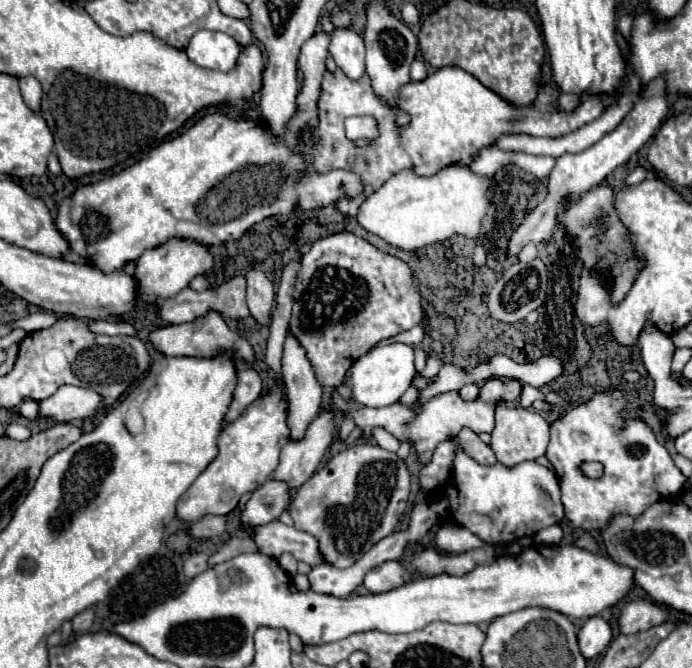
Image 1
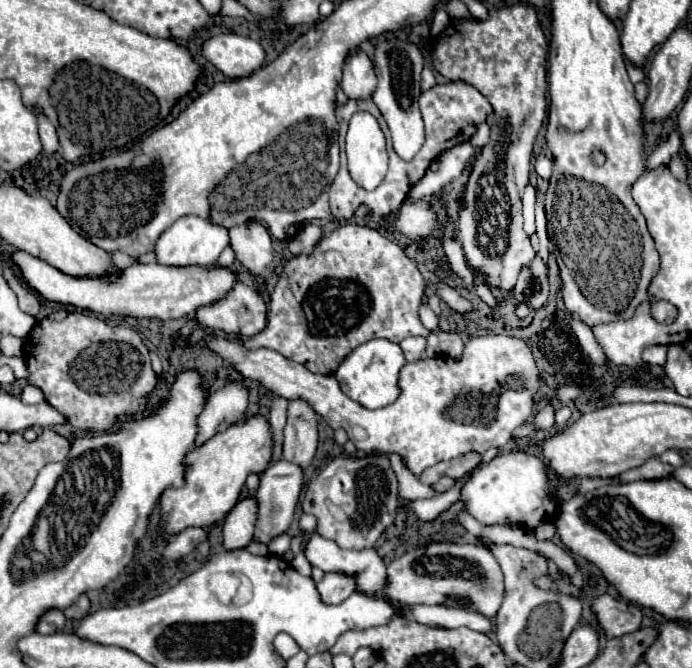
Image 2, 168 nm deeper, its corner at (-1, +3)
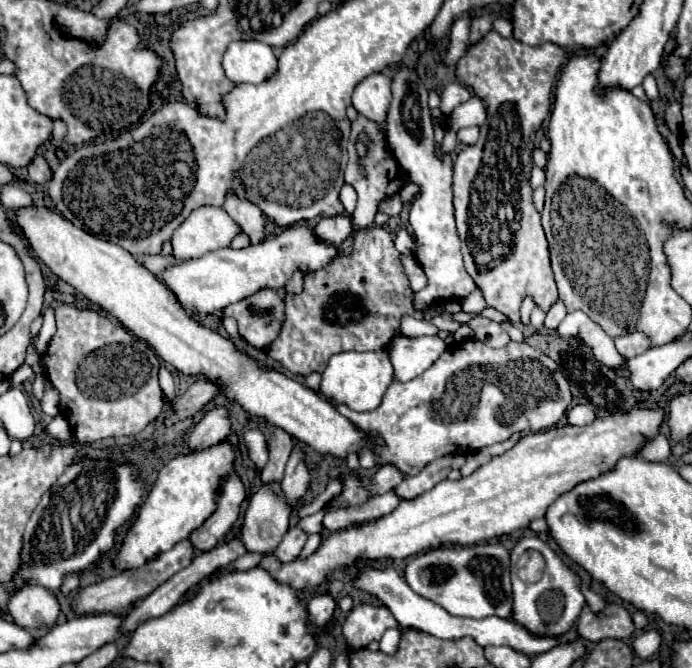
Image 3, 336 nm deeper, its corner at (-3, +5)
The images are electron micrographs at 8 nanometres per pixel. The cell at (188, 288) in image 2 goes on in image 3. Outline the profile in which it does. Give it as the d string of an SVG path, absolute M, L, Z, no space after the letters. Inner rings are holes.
M296 224L286 228L282 234L268 236L260 244L250 244L242 250L222 248L208 252L202 258L186 260L178 266L168 268L160 280L176 294L178 302L184 308L194 308L200 314L214 314L222 312L234 302L256 294L262 288L284 288L294 270L300 270L302 274L316 272L324 268L324 264L330 264L336 256L338 248L320 240L314 234L312 226Z

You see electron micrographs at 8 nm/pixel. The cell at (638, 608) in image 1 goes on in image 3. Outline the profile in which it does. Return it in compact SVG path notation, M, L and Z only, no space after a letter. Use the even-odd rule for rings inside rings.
M608 602L604 612L594 614L590 612L588 606L582 608L582 614L576 620L576 632L580 638L590 640L590 642L600 642L606 638L628 638L634 632L632 618L626 608L620 604Z

